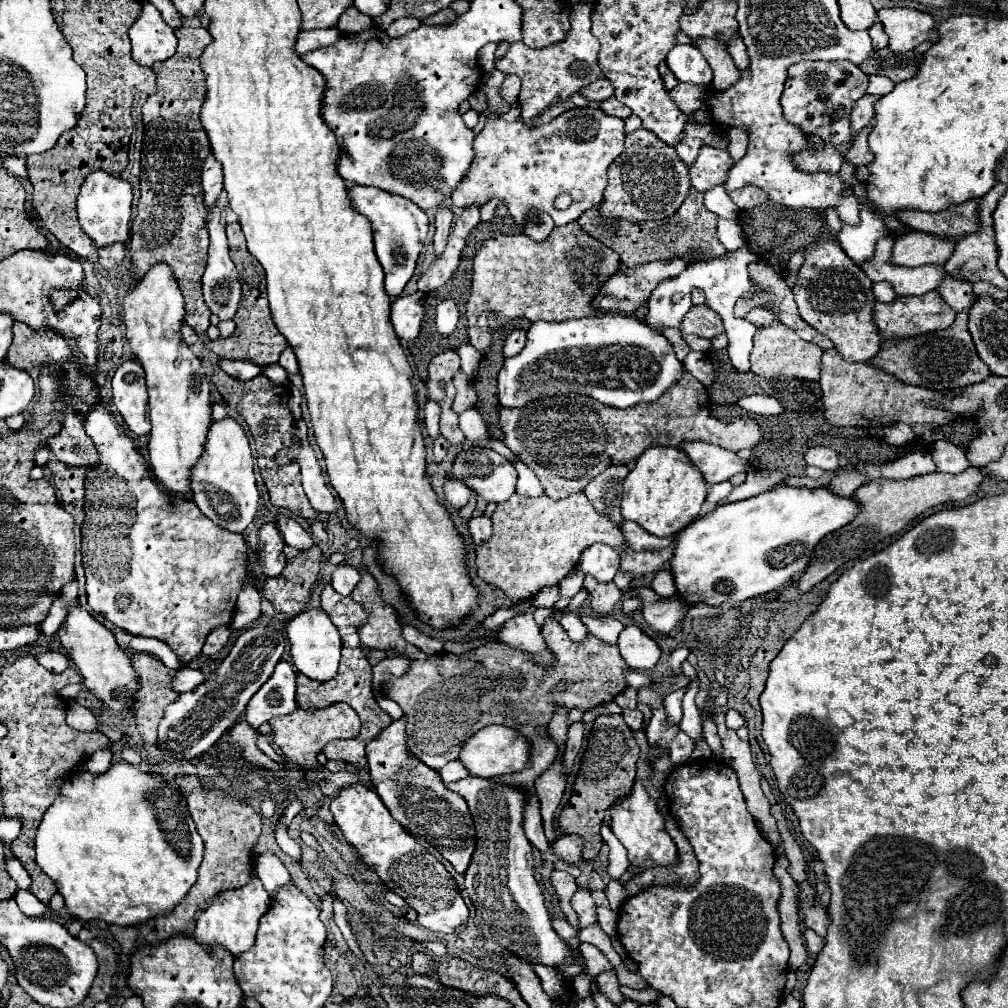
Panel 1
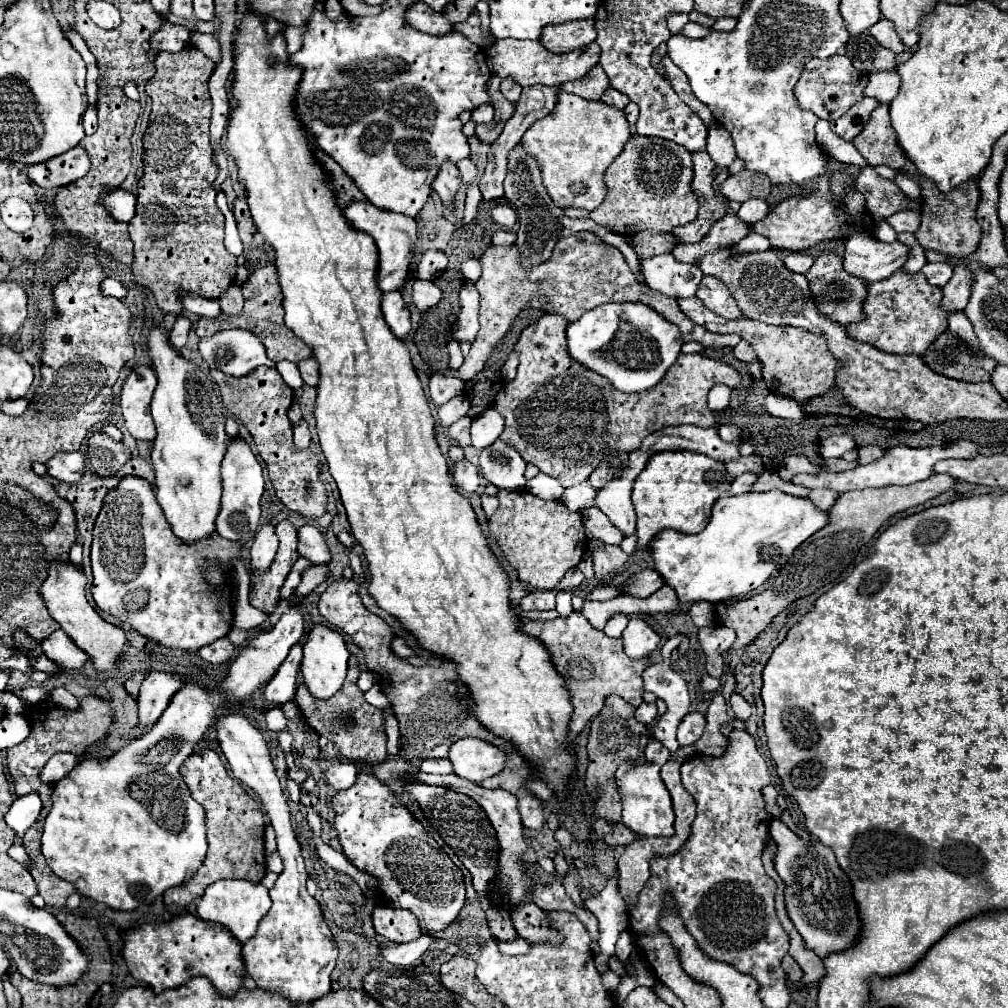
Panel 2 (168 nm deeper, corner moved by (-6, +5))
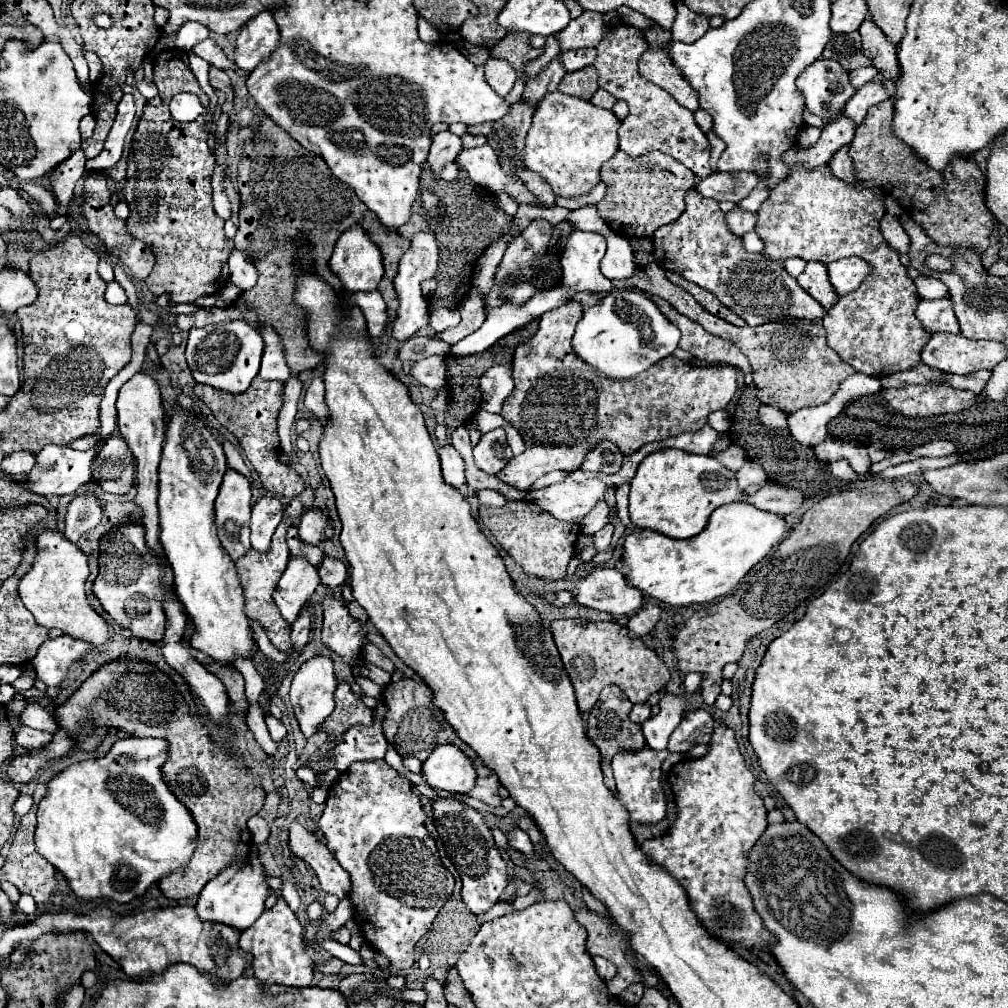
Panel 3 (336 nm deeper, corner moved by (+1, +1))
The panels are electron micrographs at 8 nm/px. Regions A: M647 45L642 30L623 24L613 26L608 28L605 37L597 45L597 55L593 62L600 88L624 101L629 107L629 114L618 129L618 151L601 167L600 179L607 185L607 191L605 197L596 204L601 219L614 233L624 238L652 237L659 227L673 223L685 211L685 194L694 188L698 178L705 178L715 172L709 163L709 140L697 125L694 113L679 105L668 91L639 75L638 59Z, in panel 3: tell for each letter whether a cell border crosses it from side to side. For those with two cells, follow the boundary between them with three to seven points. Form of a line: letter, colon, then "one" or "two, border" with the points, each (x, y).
A: two, border (618, 150), (630, 156), (640, 156), (653, 150), (665, 152), (684, 164), (697, 178)

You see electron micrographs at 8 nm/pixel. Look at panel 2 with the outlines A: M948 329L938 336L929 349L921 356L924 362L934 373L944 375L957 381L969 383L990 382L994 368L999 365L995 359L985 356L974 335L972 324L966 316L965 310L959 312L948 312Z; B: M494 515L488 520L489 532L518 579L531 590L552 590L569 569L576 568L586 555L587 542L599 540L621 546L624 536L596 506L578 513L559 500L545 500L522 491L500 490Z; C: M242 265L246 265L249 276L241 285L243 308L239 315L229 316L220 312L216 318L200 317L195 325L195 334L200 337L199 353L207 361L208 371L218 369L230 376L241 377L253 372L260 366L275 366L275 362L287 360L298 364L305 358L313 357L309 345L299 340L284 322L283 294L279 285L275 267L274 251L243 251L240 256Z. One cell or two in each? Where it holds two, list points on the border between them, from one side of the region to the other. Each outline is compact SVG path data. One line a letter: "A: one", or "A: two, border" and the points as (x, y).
A: two, border (947, 330), (959, 336), (974, 353), (984, 356)
B: two, border (580, 511), (584, 535), (588, 540)
C: two, border (200, 339), (227, 328), (243, 328), (252, 332), (259, 339), (266, 355), (274, 362)

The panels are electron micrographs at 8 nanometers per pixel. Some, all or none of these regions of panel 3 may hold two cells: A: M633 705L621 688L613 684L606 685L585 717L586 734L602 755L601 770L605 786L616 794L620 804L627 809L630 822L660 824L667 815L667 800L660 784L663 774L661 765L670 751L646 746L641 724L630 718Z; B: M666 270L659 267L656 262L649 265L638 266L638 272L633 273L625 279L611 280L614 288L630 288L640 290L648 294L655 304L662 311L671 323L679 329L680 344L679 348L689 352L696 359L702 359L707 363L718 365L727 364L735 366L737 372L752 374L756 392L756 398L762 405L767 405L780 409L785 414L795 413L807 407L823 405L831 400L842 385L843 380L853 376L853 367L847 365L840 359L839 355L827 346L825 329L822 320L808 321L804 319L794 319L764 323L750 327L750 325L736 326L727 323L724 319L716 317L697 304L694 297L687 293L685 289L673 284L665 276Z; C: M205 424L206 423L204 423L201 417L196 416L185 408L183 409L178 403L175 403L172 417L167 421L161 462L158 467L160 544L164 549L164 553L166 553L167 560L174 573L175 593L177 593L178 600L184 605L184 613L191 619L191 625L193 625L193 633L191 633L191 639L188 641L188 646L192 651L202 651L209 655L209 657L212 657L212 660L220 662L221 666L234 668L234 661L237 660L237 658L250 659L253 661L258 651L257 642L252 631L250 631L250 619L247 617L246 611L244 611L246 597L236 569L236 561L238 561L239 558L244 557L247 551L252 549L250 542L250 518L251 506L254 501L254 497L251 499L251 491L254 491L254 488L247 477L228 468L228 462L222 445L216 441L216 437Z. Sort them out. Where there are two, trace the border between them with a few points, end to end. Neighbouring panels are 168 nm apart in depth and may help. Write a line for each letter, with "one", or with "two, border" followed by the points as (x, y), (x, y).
A: two, border (645, 746), (637, 750), (623, 749), (612, 757), (610, 764), (615, 782), (615, 792)
B: two, border (648, 294), (659, 296), (708, 332), (729, 340), (746, 358), (752, 373)
C: two, border (228, 468), (222, 476), (213, 502), (213, 518), (218, 540), (230, 558), (235, 562)

